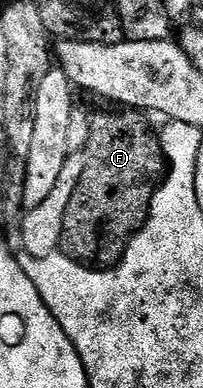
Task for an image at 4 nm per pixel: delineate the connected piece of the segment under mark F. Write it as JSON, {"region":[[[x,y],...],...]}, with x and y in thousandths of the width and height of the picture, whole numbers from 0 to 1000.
{"region":[[[645,278],[586,289],[448,296],[404,464],[325,536],[296,644],[389,686],[547,691],[586,678],[640,616],[729,570],[729,531],[818,448],[808,387],[759,325],[749,335],[724,302]]]}

